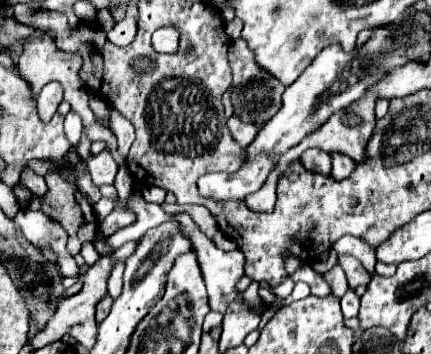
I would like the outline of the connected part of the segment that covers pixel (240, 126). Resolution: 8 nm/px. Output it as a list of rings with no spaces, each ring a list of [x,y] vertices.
[[[232,115],[228,119],[228,125],[230,125],[230,131],[234,133],[234,139],[240,143],[240,145],[250,145],[254,141],[254,137],[258,135],[258,131],[262,129],[262,125],[256,125],[254,121],[242,121],[238,115]]]

